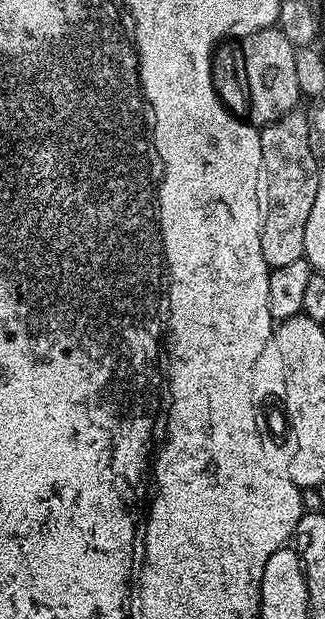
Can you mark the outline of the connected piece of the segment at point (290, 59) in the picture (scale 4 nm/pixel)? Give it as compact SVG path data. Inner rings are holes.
M280 27L262 28L242 39L241 76L247 89L250 123L256 126L272 124L300 107L301 93L297 84L297 48Z

